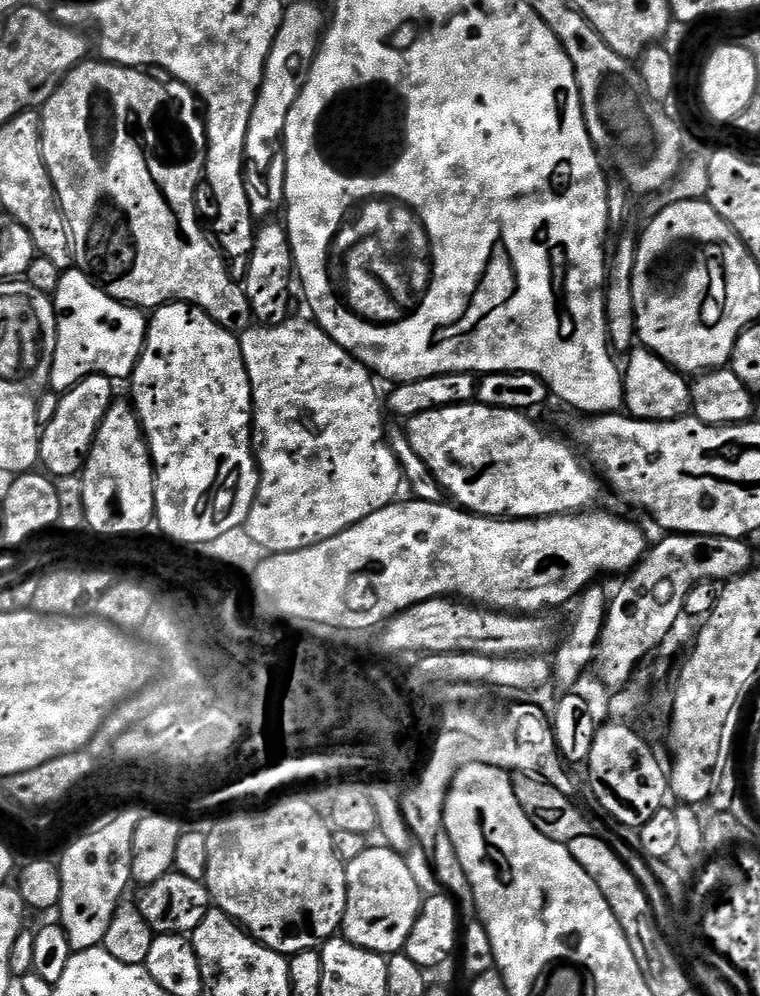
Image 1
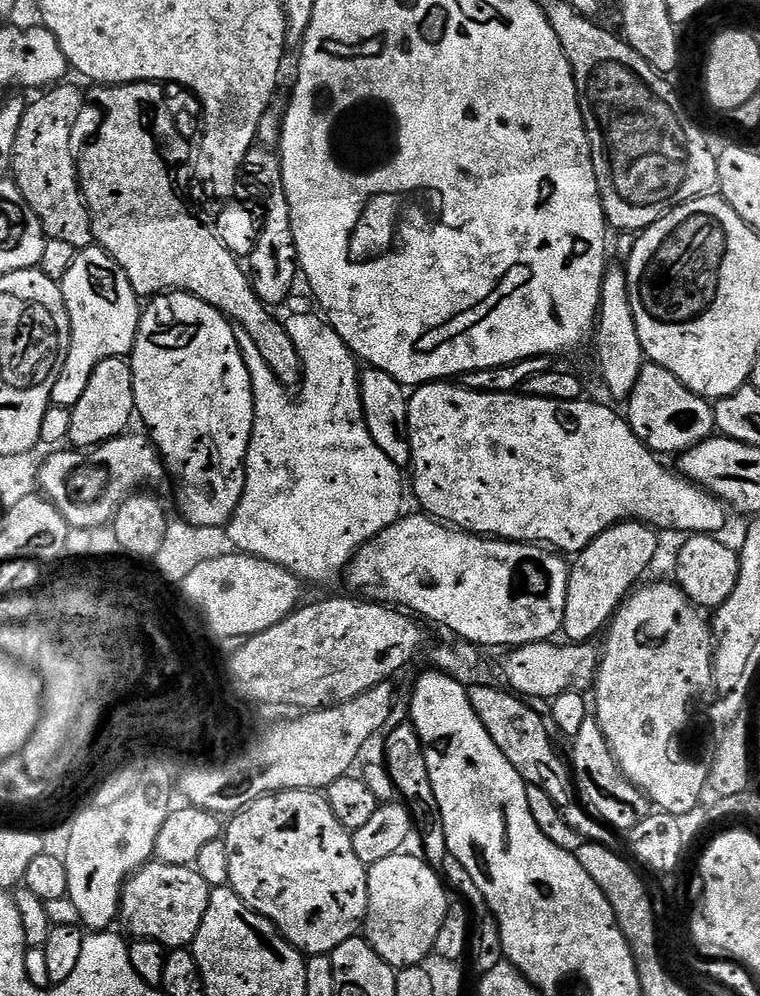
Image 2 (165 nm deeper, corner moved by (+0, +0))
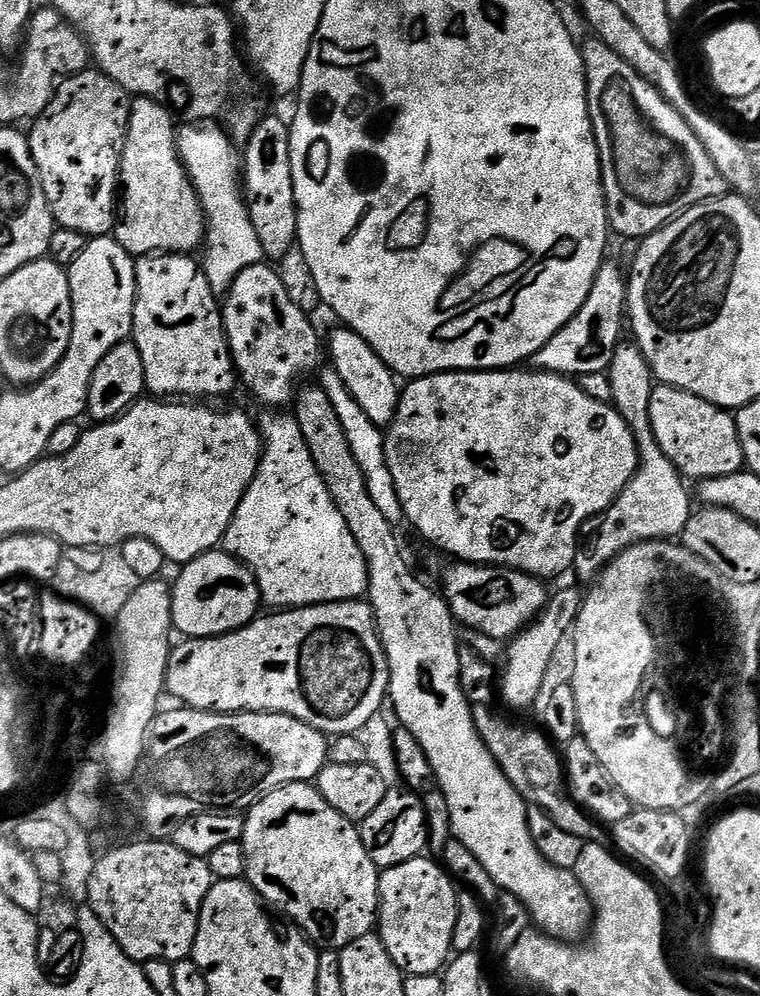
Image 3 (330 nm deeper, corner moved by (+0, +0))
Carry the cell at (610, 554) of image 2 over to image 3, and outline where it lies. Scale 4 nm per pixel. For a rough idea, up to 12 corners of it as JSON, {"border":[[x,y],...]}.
{"border":[[634,342],[614,350],[611,405],[640,463],[574,573],[595,581],[630,546],[679,537],[685,477],[650,426],[654,377]]}

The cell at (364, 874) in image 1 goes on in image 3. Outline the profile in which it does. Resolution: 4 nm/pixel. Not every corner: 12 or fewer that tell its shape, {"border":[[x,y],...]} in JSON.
{"border":[[424,854],[380,874],[378,935],[400,971],[453,955],[457,885]]}

